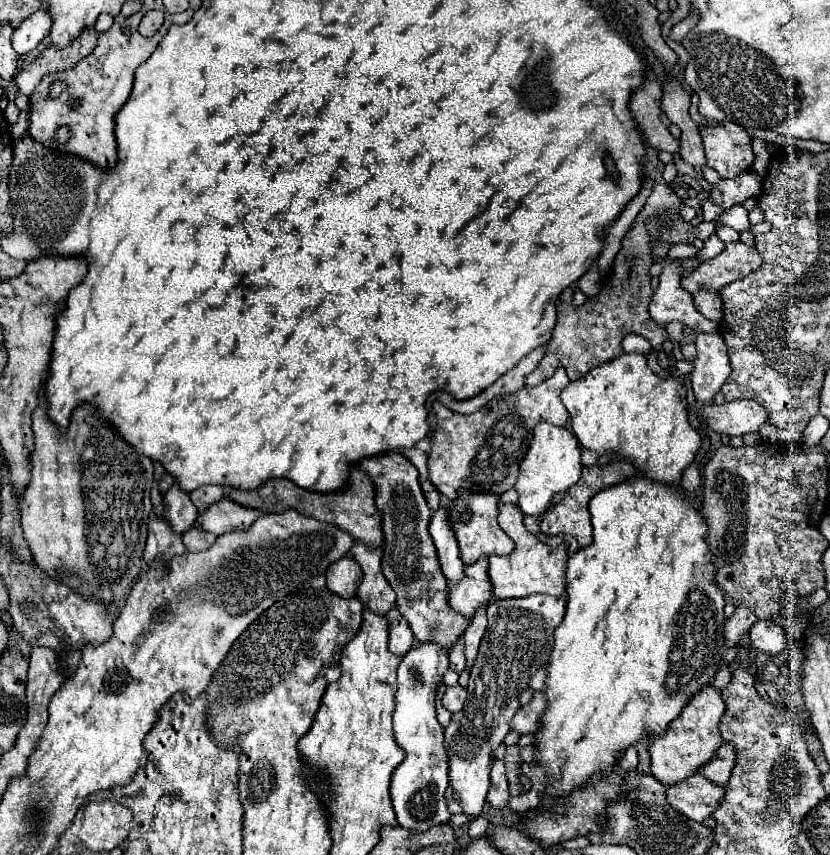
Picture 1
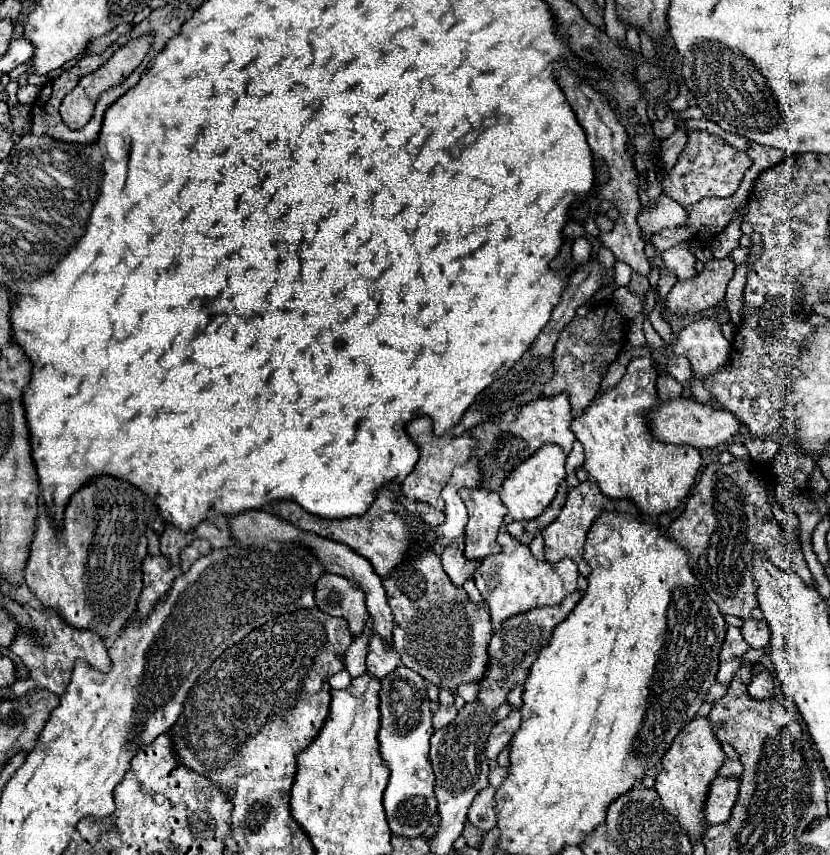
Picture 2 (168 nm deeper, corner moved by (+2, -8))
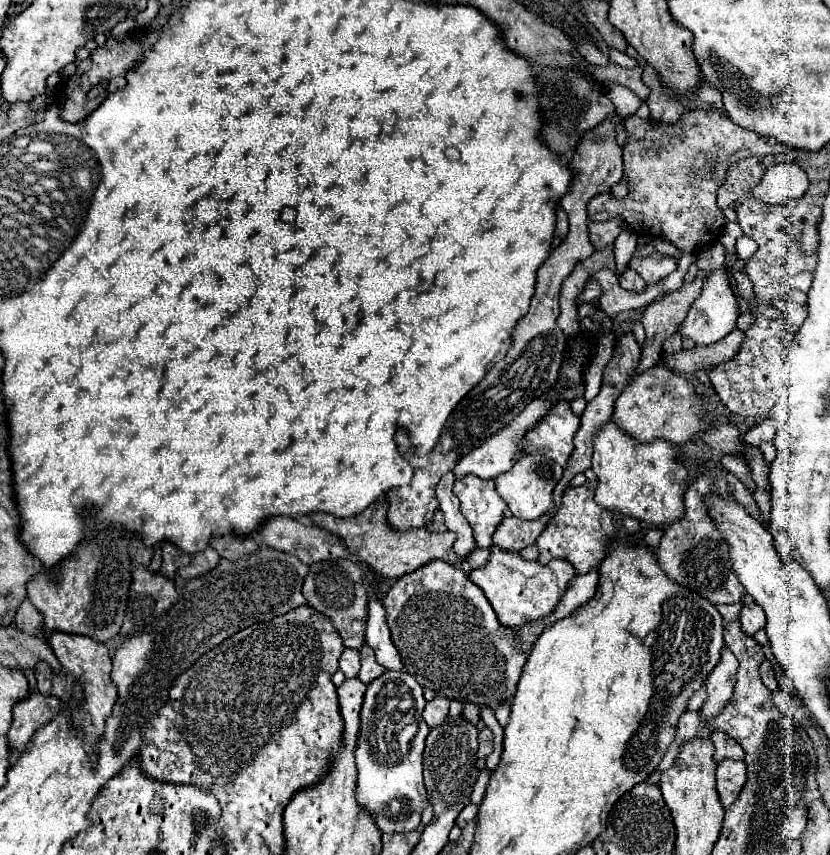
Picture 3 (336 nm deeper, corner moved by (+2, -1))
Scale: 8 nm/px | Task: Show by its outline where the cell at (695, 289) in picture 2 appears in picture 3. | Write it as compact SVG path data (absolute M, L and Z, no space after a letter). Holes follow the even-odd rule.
M698 271L694 281L684 283L678 291L666 293L664 297L650 303L642 315L642 325L646 331L646 343L642 347L642 361L636 369L636 373L644 373L646 369L654 367L658 359L662 357L662 343L666 337L674 335L682 319L686 317L688 309L692 307L692 301L696 301L696 295L700 295L704 277L708 277L706 271Z

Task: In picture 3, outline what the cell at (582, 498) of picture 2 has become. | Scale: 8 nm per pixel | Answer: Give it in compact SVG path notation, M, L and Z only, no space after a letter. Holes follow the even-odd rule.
M587 481L580 487L568 487L562 497L560 511L550 519L546 529L540 533L536 545L540 549L540 563L548 563L550 559L562 557L568 559L578 575L586 575L590 569L598 567L604 557L604 541L608 537L630 537L640 529L640 521L632 519L620 511L610 511L604 507L598 507L594 501L594 494L597 487L596 481Z

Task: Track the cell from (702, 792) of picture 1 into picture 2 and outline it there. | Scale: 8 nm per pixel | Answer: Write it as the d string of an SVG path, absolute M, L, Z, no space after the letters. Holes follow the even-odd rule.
M716 778L710 786L704 816L708 824L722 824L730 818L730 810L738 798L740 778Z

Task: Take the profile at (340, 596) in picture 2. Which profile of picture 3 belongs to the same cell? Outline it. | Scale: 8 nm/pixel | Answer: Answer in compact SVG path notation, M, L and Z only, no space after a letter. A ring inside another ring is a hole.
M338 559L338 561L312 563L310 573L304 579L302 593L308 605L326 615L328 619L332 619L334 627L344 639L344 645L356 651L364 643L366 617L368 617L368 587L376 577L378 575L374 571L368 571L350 559Z

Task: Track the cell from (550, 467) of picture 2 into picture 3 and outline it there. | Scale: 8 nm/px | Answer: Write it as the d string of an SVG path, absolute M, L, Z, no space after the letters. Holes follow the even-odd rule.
M524 455L514 463L510 471L498 475L494 481L496 481L496 491L508 503L514 517L538 519L540 515L548 513L554 507L552 491L560 481L560 477L562 477L562 467L556 461L548 459L546 455Z

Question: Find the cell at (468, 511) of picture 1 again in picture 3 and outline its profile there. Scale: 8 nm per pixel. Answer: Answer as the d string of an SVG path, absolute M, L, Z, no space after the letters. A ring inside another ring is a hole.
M468 475L456 479L454 493L460 499L460 509L466 521L474 529L474 539L478 547L492 547L492 535L504 519L504 511L508 507L494 489L494 481L484 481L476 475Z

